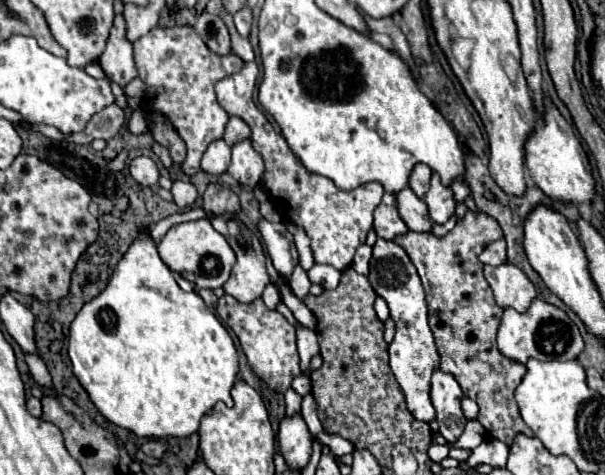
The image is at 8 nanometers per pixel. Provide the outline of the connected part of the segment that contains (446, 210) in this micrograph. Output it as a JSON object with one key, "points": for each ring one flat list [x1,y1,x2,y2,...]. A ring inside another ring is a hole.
{"points":[[436,174,432,176,430,190,426,192,424,202,428,204,430,220,436,222,436,224,444,224,454,214,454,208,456,208,452,190,446,188,446,186,442,186,442,182,440,182,440,178]]}

